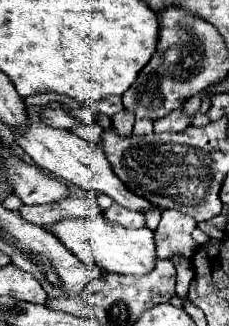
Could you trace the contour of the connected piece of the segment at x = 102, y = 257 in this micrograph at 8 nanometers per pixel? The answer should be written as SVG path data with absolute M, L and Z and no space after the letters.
M102 215L88 219L62 219L46 227L54 233L82 263L98 265L110 273L118 275L146 275L156 265L156 231L148 227L126 229L120 225L108 223Z

